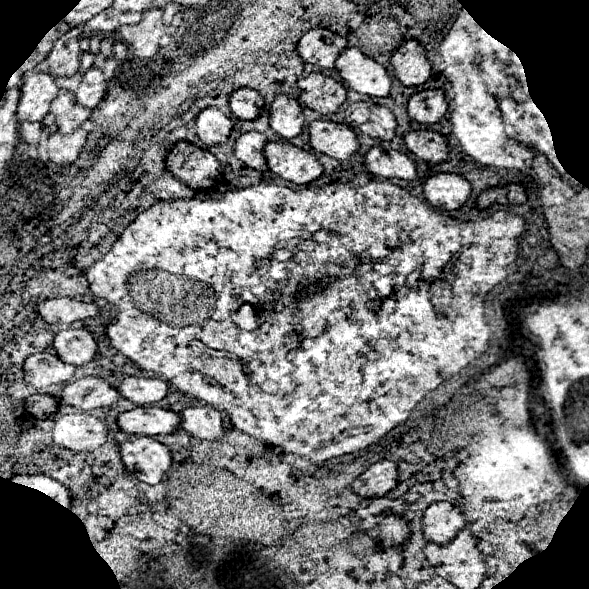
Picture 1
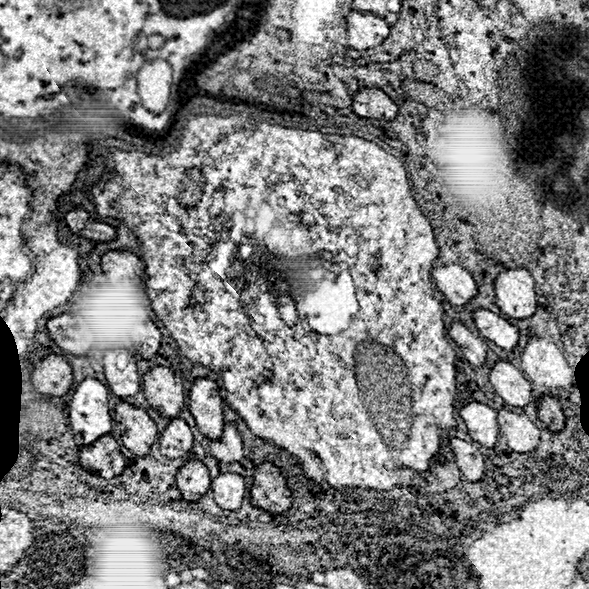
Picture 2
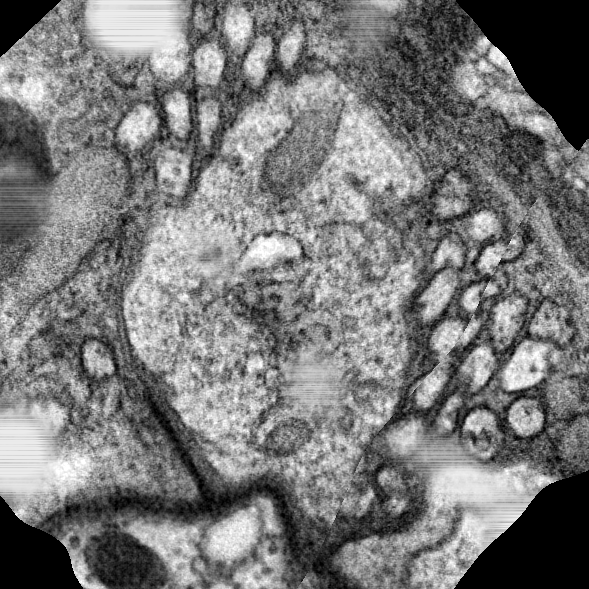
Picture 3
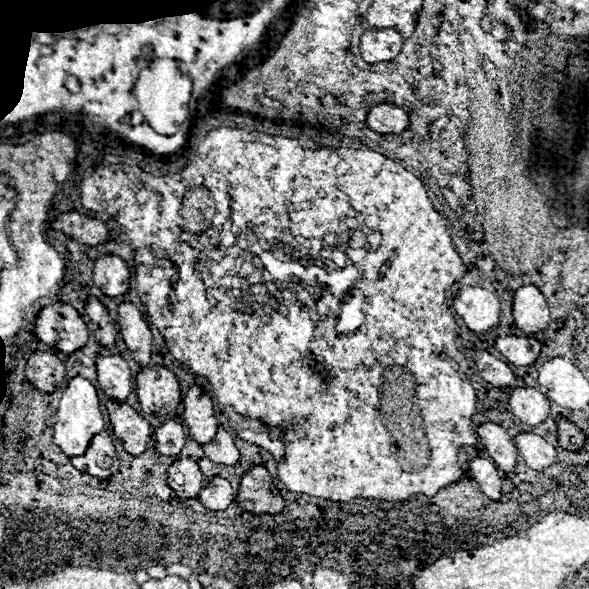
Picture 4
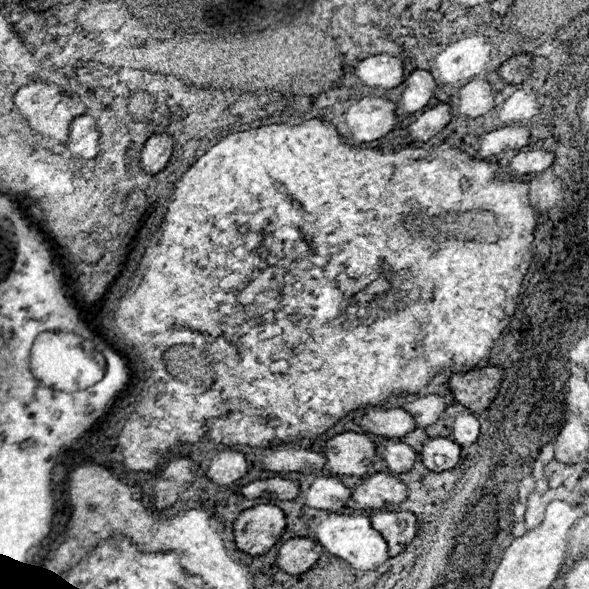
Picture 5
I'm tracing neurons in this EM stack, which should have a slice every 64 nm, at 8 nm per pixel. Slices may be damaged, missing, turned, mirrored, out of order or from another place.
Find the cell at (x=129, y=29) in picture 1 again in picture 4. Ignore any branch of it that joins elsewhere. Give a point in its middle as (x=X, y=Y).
(x=174, y=588)

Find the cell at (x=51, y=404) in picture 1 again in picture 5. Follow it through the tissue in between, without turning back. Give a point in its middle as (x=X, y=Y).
(x=516, y=69)

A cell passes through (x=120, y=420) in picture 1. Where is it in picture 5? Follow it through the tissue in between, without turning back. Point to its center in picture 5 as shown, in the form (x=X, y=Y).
(x=419, y=92)

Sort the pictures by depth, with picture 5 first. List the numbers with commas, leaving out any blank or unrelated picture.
5, 4, 3, 2, 1

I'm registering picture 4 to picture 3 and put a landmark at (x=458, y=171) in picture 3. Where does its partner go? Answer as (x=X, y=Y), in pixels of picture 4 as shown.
(x=275, y=508)

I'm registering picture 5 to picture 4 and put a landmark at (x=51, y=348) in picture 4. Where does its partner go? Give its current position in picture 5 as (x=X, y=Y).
(x=275, y=543)

